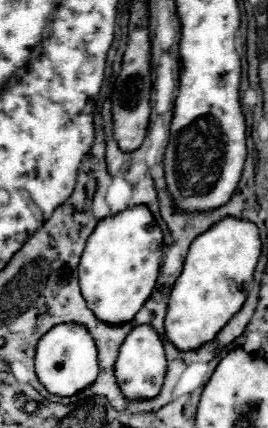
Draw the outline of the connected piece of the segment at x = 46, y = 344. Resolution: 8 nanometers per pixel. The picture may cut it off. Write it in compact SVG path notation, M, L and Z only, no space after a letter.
M58 324L46 332L36 346L36 374L44 388L54 396L74 396L86 390L98 376L96 346L88 330L80 324Z

